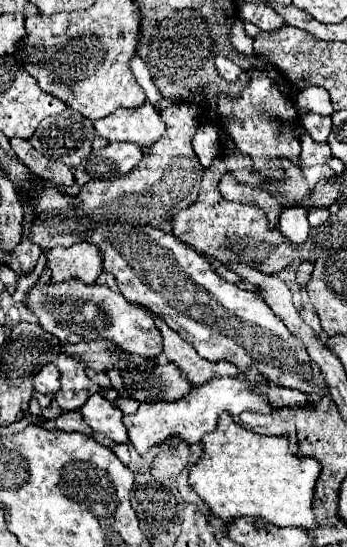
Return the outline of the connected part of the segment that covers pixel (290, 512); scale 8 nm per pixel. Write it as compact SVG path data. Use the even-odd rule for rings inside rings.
M223 413L217 429L203 437L203 445L205 457L191 467L189 485L217 517L225 521L261 517L277 527L319 527L313 513L313 499L323 465L315 457L291 453L289 437L257 435L239 427L229 413Z

